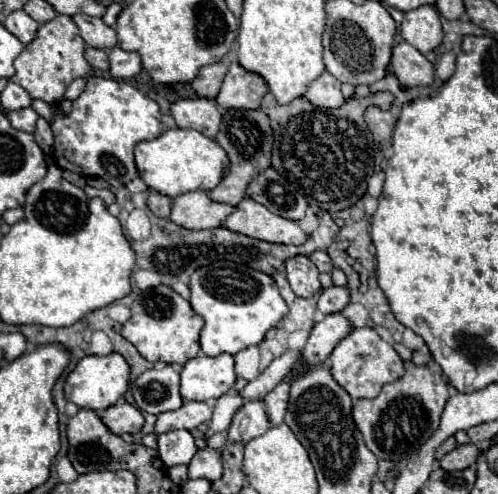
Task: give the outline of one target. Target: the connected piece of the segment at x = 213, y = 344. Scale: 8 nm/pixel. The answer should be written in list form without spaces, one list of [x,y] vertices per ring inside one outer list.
[[[219,259],[219,261],[213,261],[207,267],[199,267],[191,275],[189,287],[191,287],[189,303],[191,303],[193,311],[205,319],[199,341],[201,341],[201,351],[209,357],[215,357],[215,355],[221,355],[221,353],[235,355],[235,353],[251,347],[251,345],[259,345],[263,341],[265,333],[269,329],[273,329],[287,313],[287,305],[285,305],[283,297],[279,295],[275,281],[269,275],[255,271],[251,267],[245,267],[245,265],[235,265],[233,261]]]

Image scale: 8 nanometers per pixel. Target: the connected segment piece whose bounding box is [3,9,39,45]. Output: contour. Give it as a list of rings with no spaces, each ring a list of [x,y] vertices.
[[[19,9],[19,11],[13,11],[7,19],[5,19],[5,23],[3,23],[23,45],[27,45],[27,43],[31,43],[33,39],[35,39],[35,33],[37,33],[37,29],[39,29],[39,25],[23,11],[23,9]]]

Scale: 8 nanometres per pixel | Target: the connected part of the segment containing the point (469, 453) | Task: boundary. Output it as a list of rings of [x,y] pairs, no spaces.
[[[465,443],[465,445],[459,445],[457,449],[453,449],[451,453],[447,453],[441,459],[441,467],[445,471],[461,471],[461,469],[475,465],[477,457],[479,457],[479,447],[473,443]]]

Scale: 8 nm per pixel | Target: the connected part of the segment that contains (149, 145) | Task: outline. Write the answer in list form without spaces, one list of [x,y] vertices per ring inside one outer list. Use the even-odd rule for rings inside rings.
[[[167,129],[163,135],[135,145],[135,165],[139,177],[151,191],[177,197],[189,191],[211,191],[219,185],[229,169],[225,151],[209,137],[195,129]]]

